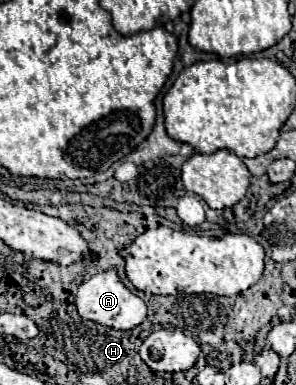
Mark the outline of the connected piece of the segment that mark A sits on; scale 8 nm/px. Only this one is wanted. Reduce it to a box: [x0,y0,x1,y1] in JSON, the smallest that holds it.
[74,269,146,331]

